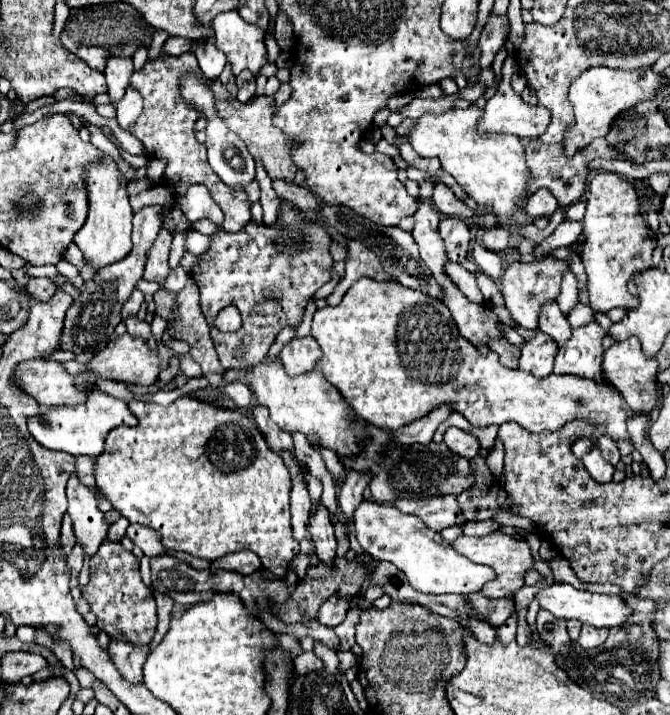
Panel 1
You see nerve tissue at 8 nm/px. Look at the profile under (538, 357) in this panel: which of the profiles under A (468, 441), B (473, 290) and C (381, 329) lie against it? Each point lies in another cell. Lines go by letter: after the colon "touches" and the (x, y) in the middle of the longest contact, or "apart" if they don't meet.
A: apart
B: apart
C: touches (535, 375)

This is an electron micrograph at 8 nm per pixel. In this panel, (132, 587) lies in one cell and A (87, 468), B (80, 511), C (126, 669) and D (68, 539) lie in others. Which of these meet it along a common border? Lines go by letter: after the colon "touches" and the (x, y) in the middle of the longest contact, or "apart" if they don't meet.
A: apart
B: touches (97, 549)
C: touches (129, 643)
D: apart

